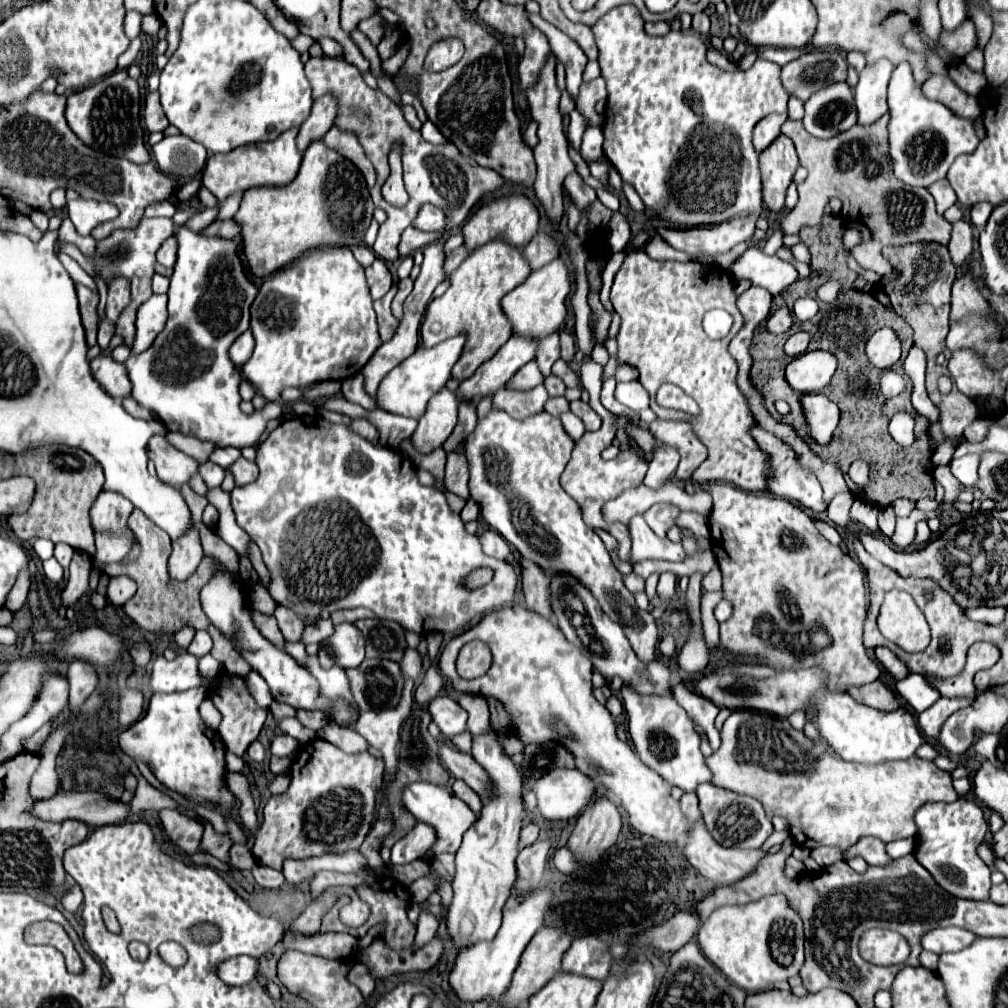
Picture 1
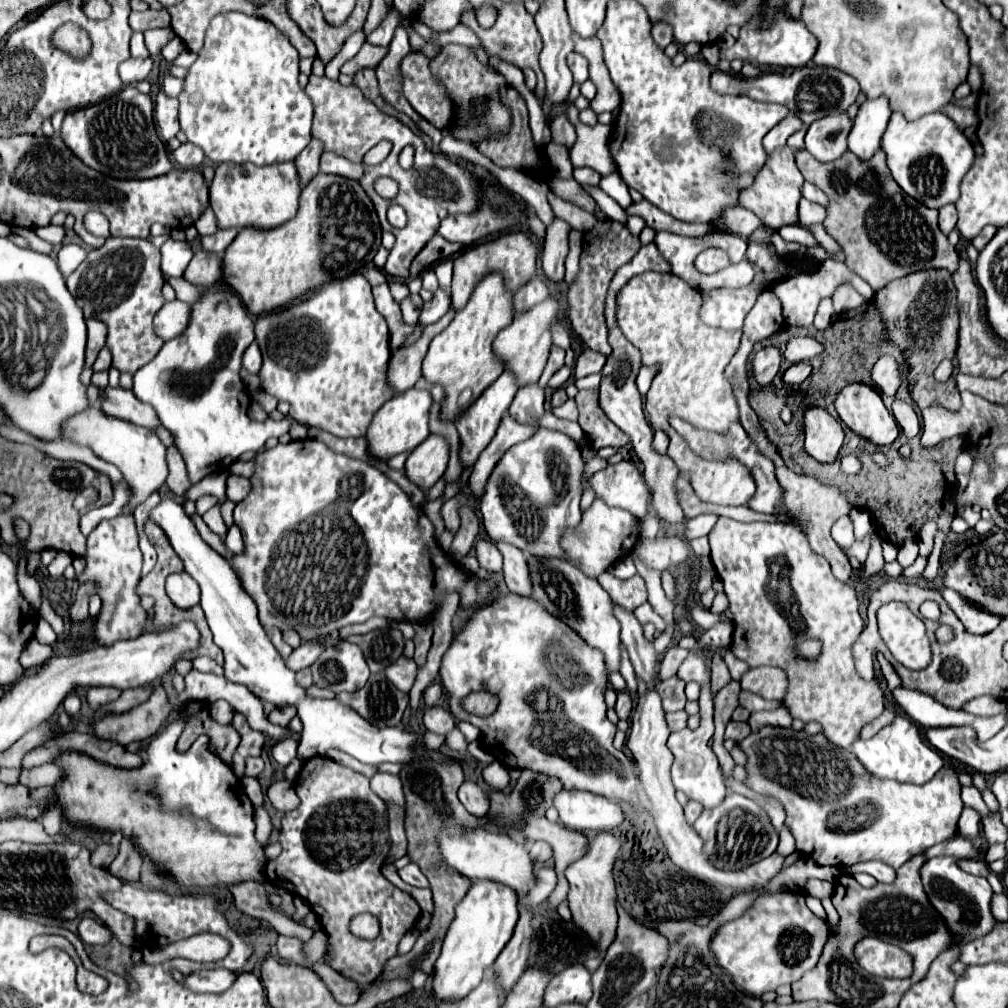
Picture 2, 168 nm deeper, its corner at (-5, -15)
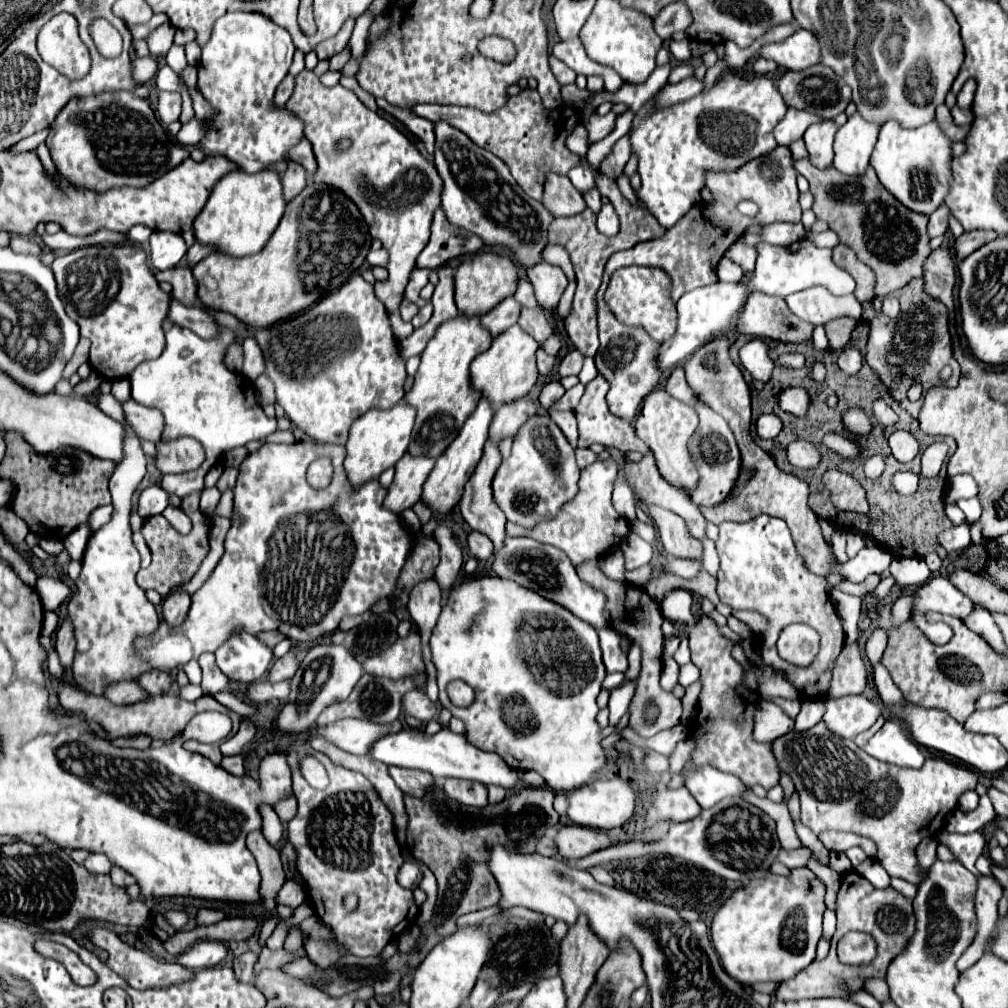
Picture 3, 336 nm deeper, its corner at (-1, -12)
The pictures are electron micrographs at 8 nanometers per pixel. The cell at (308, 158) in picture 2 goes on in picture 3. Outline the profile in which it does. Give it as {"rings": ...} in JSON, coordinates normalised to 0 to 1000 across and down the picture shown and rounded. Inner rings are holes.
{"rings":[[[288,160],[284,172],[280,174],[280,188],[282,188],[284,201],[288,201],[294,193],[298,193],[302,186],[304,186],[304,170],[302,170],[302,166]]]}

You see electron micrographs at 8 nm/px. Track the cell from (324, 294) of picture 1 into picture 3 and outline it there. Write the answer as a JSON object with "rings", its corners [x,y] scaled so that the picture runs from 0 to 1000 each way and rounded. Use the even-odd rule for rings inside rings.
{"rings":[[[349,273],[341,283],[337,283],[333,289],[329,289],[327,293],[323,293],[319,299],[315,299],[313,303],[310,303],[306,309],[290,314],[290,316],[284,316],[284,318],[278,318],[266,326],[256,326],[252,330],[260,350],[262,350],[262,358],[264,358],[264,372],[272,378],[274,382],[274,396],[276,400],[282,404],[284,408],[284,414],[298,426],[302,428],[308,436],[315,438],[315,439],[331,439],[331,441],[343,441],[345,438],[345,426],[347,422],[357,414],[361,412],[363,408],[367,406],[389,406],[399,394],[401,394],[401,376],[403,376],[403,358],[397,354],[397,350],[393,350],[395,346],[395,338],[389,330],[389,324],[387,324],[387,318],[385,318],[385,309],[381,305],[381,301],[377,297],[373,297],[371,293],[371,285],[367,281],[363,281],[357,273]]]}

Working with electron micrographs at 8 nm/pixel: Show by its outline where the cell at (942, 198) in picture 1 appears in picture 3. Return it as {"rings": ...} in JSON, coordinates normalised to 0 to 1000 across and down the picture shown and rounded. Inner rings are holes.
{"rings":[[[933,203],[923,213],[923,219],[921,219],[921,235],[931,235],[931,233],[937,233],[940,229],[940,213],[942,213],[942,207],[938,203]]]}

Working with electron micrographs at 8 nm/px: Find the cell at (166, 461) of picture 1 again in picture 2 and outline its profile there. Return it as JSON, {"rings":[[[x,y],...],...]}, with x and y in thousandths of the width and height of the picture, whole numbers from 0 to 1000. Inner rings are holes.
{"rings":[[[91,403],[91,405],[71,413],[67,417],[67,421],[63,421],[63,429],[71,438],[91,444],[91,448],[95,452],[117,462],[117,466],[123,470],[125,478],[131,480],[129,484],[133,488],[133,494],[125,502],[123,511],[132,510],[134,504],[142,499],[153,486],[157,486],[165,480],[165,474],[167,474],[165,442],[159,438],[159,435],[151,427],[129,421],[125,417],[113,417],[113,415],[101,411],[101,407],[97,403]]]}

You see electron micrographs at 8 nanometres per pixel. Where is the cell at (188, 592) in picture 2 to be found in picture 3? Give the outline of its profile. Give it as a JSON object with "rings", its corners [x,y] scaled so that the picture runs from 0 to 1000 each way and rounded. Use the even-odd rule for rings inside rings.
{"rings":[[[169,588],[161,598],[161,614],[165,620],[175,622],[183,616],[188,604],[188,590],[187,588]]]}

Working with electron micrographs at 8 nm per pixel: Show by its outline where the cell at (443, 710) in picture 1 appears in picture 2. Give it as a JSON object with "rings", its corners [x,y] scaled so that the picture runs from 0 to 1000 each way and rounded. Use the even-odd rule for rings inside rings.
{"rings":[[[429,700],[421,706],[421,720],[431,728],[442,730],[444,726],[448,726],[452,722],[452,714],[450,714],[450,710],[446,708],[444,702]]]}

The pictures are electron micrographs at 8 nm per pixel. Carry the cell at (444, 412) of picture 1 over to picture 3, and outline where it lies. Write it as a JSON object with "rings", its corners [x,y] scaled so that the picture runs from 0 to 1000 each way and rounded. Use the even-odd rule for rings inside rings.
{"rings":[[[403,449],[391,463],[393,471],[385,483],[381,503],[389,505],[393,511],[411,503],[411,499],[417,497],[419,481],[425,475],[431,459],[433,457],[429,453],[409,453]]]}

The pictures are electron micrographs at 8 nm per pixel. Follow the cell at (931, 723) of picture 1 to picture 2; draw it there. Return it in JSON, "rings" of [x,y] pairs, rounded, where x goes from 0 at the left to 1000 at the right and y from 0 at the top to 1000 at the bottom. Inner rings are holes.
{"rings":[[[972,690],[972,692],[960,694],[954,700],[956,706],[966,708],[966,710],[986,710],[986,708],[992,708],[996,702],[998,702],[998,696],[994,696],[992,692],[986,692],[986,690]]]}

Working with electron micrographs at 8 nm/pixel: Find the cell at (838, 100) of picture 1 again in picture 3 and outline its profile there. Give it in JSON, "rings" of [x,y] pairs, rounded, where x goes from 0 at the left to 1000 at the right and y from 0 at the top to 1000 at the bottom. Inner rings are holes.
{"rings":[[[815,120],[815,122],[802,126],[798,132],[802,158],[812,168],[819,168],[825,164],[825,158],[827,158],[825,140],[827,140],[829,130],[831,130],[831,126],[827,124],[827,120]]]}

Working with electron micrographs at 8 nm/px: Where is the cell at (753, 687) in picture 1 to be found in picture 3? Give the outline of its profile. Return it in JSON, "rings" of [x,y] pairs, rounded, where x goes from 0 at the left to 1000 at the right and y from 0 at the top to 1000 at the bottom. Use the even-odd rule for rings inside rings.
{"rings":[[[879,713],[875,723],[861,735],[857,745],[877,757],[893,761],[915,761],[917,757],[913,739],[905,735],[893,715],[887,713]]]}

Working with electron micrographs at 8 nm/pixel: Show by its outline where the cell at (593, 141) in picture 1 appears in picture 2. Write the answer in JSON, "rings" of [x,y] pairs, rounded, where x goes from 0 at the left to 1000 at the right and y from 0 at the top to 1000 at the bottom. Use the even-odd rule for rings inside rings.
{"rings":[[[581,165],[579,167],[569,167],[569,179],[575,181],[577,185],[579,183],[591,185],[595,181],[595,173],[591,169],[587,169],[587,167],[581,167]]]}

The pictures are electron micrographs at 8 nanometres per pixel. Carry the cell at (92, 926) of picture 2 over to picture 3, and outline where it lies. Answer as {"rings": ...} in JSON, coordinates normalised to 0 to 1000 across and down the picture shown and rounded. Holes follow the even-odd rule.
{"rings":[[[93,922],[91,924],[91,934],[105,941],[109,945],[109,951],[105,953],[105,957],[117,965],[121,971],[125,971],[125,975],[137,983],[143,983],[143,981],[155,981],[155,979],[169,979],[169,977],[175,977],[179,973],[187,973],[192,969],[190,963],[187,963],[185,959],[177,957],[177,955],[165,955],[165,953],[155,953],[153,949],[149,949],[145,943],[141,941],[135,941],[127,936],[123,936],[115,926],[111,926],[109,922]]]}

